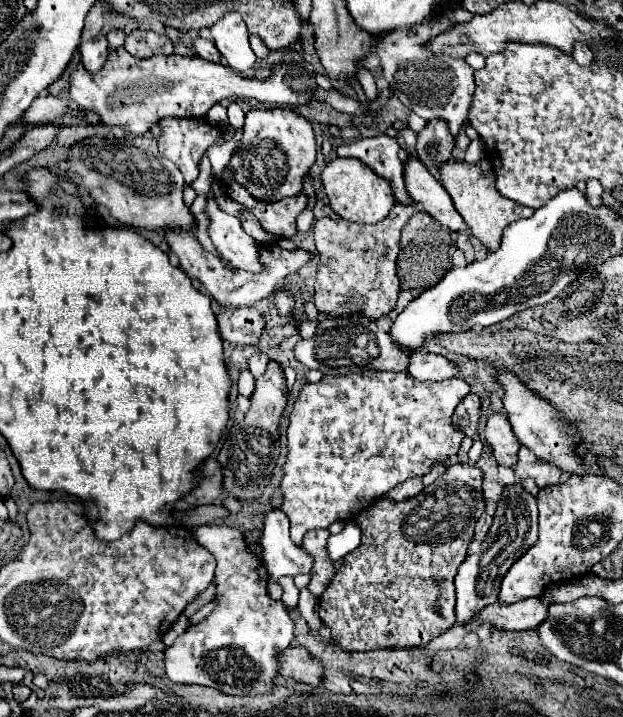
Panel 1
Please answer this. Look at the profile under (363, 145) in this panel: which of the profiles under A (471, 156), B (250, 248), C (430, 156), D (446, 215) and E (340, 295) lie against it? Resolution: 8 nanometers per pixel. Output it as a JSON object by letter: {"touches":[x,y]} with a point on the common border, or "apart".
{"A":"apart","B":"apart","C":"apart","D":{"touches":[405,186]},"E":{"touches":[404,203]}}

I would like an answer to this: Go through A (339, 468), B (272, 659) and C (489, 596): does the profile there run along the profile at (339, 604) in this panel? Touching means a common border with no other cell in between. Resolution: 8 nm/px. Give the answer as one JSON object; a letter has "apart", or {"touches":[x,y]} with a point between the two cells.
{"A":{"touches":[369,506]},"B":"apart","C":{"touches":[454,587]}}

